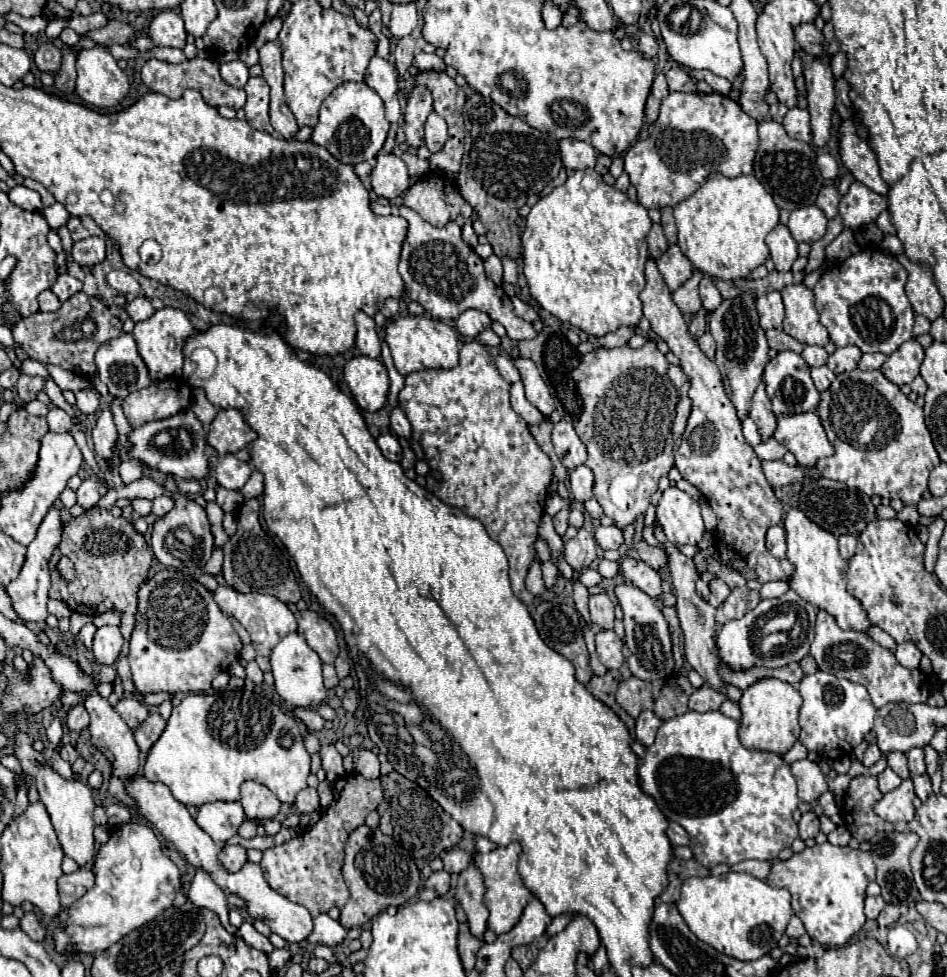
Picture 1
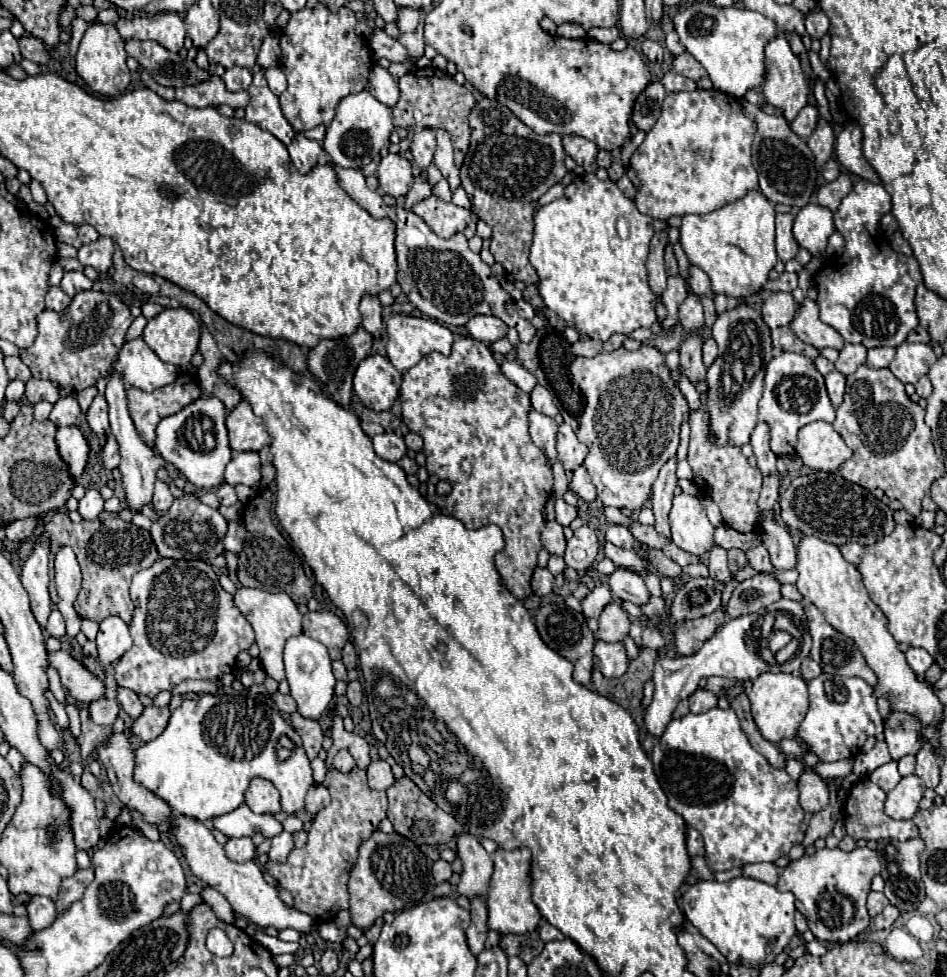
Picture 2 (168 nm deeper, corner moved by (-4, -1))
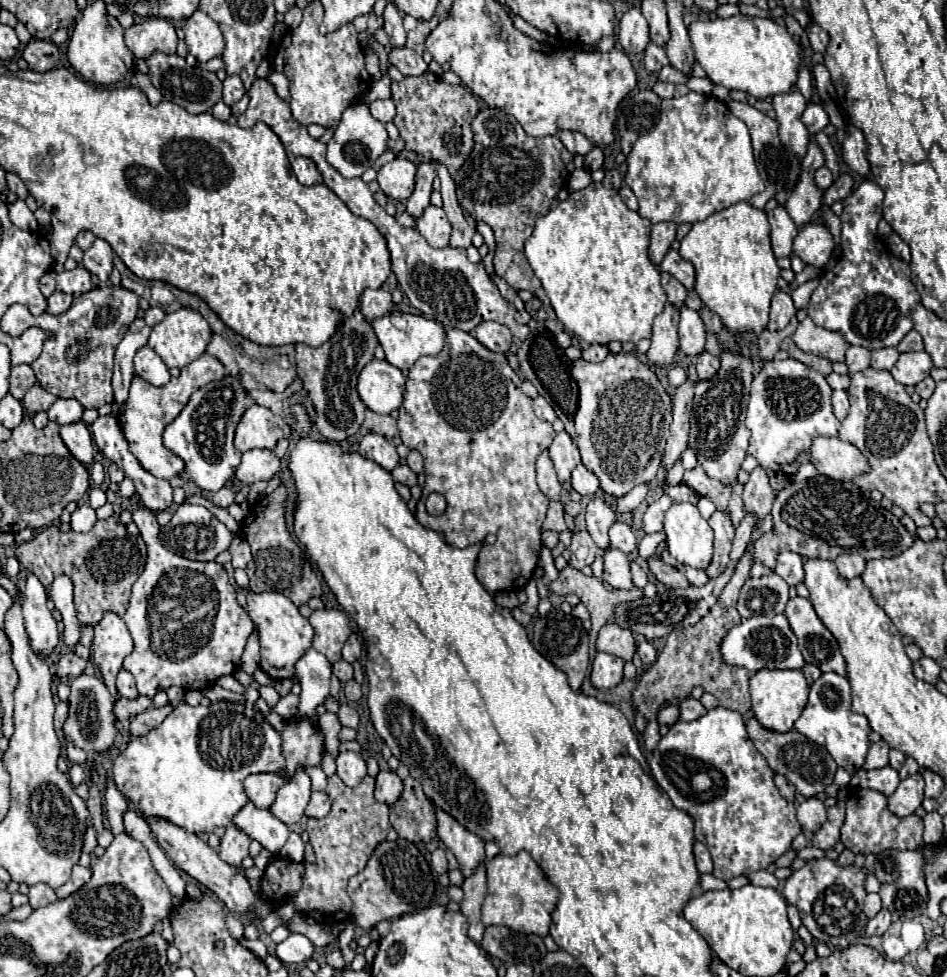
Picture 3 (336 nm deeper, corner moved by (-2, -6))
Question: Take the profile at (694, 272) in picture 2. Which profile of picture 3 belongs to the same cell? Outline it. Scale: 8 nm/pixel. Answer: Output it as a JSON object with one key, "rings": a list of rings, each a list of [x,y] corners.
{"rings":[[[671,249],[671,251],[665,255],[665,259],[663,259],[663,263],[659,265],[659,269],[671,273],[671,275],[673,275],[675,279],[679,279],[687,289],[693,289],[693,287],[695,287],[695,269],[693,269],[693,265],[691,265],[689,261],[685,261],[675,249]]]}

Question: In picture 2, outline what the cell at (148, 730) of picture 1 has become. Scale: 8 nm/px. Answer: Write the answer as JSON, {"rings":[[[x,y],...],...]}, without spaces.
{"rings":[[[149,706],[149,708],[145,708],[145,710],[141,712],[141,716],[133,722],[131,732],[133,732],[135,736],[139,736],[143,742],[149,742],[149,740],[157,738],[157,736],[165,730],[165,726],[167,726],[167,722],[169,722],[169,716],[171,716],[169,706],[165,706],[165,708]]]}

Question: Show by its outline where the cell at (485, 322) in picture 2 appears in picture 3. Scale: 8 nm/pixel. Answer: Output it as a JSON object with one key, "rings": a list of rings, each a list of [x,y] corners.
{"rings":[[[483,321],[481,325],[475,327],[473,337],[489,351],[495,351],[495,353],[507,353],[513,343],[509,329],[497,321]]]}

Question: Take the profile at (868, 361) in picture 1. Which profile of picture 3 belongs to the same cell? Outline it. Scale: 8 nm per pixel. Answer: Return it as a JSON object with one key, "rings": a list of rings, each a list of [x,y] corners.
{"rings":[[[885,347],[885,349],[877,349],[871,353],[871,367],[881,371],[881,369],[891,369],[895,365],[899,357],[899,351],[895,347]]]}

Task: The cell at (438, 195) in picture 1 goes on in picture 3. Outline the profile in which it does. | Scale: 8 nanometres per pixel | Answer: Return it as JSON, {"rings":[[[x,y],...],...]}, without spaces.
{"rings":[[[429,205],[415,221],[415,229],[427,239],[431,247],[447,247],[451,237],[451,223],[441,207]]]}

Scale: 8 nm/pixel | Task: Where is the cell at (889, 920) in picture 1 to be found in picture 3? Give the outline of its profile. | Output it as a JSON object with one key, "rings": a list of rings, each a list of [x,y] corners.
{"rings":[[[881,909],[873,919],[869,919],[865,933],[867,935],[883,935],[891,925],[891,913],[887,909]]]}

